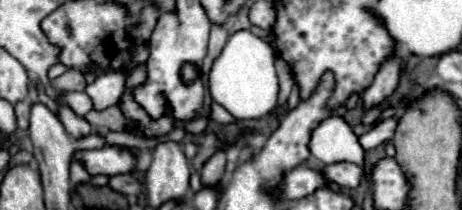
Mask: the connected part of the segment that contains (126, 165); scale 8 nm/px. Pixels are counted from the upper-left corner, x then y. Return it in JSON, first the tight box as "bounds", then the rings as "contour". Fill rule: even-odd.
{"bounds":[74,147,136,175],"contour":[[[102,147],[94,151],[76,151],[74,159],[84,165],[90,175],[118,175],[136,169],[136,157],[124,147]]]}

